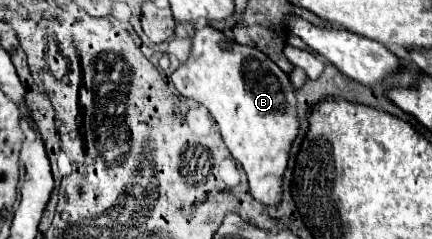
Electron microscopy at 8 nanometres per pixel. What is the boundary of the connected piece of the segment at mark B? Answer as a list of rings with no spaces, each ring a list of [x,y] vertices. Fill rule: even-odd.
[[[202,27],[192,39],[190,59],[172,73],[172,83],[182,97],[194,99],[212,113],[226,147],[248,175],[252,197],[278,207],[290,149],[300,133],[296,95],[288,75],[262,51],[238,45],[214,27]]]

